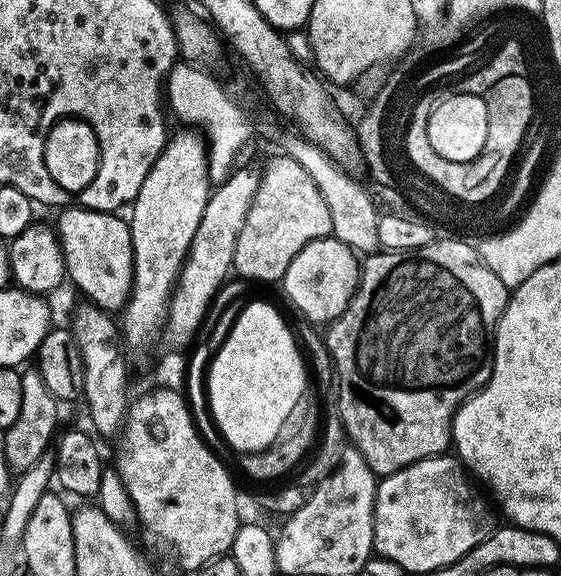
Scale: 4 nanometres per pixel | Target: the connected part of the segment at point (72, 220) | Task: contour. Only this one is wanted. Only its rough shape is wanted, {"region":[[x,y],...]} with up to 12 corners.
{"region":[[74,206],[57,230],[66,273],[115,314],[136,283],[131,226]]}

